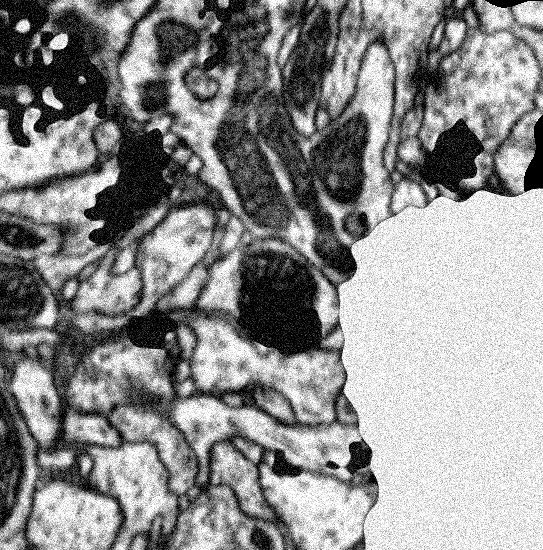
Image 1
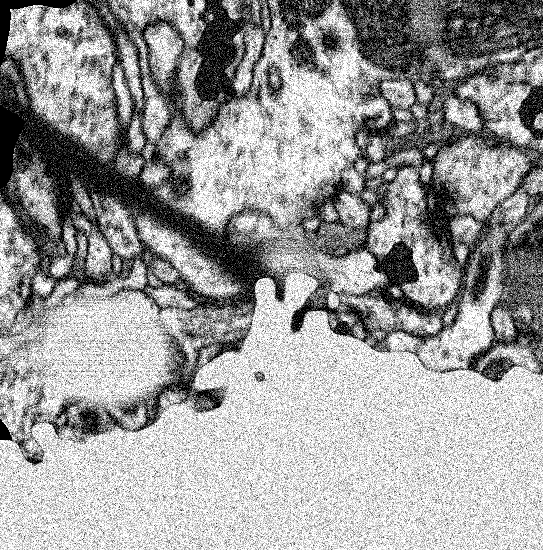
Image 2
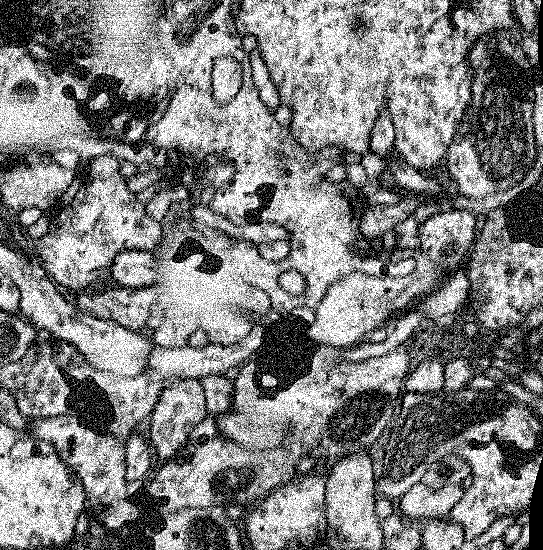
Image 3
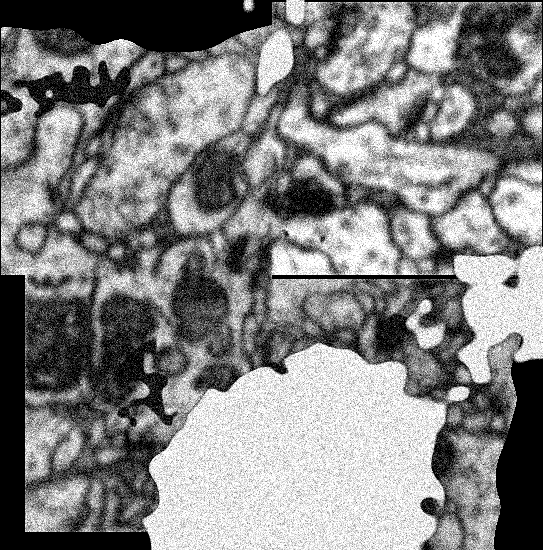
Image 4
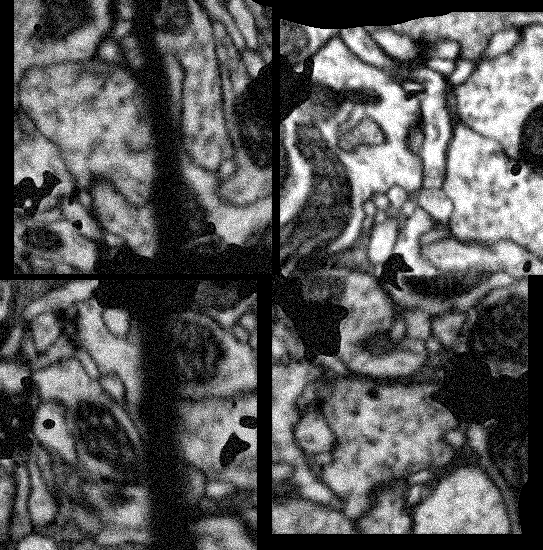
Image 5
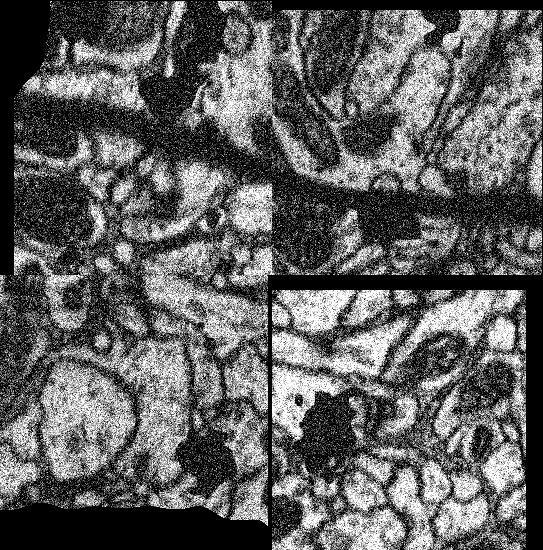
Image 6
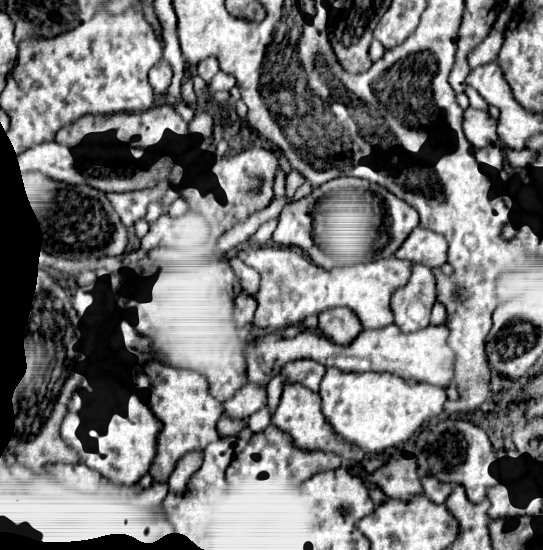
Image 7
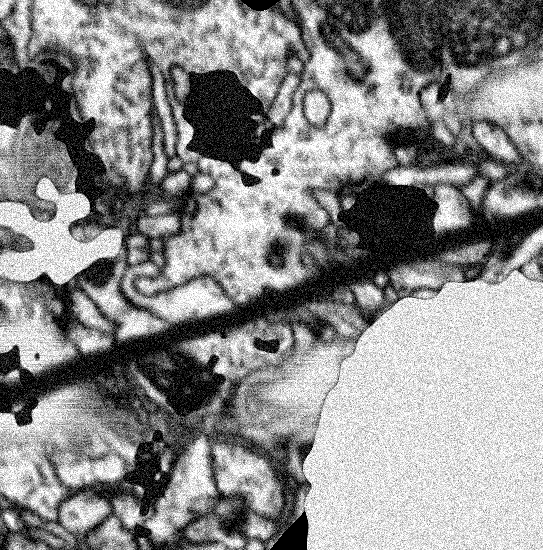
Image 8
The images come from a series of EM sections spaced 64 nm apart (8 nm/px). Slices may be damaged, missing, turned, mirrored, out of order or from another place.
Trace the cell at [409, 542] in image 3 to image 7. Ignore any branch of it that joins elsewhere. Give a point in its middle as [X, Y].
[458, 452]

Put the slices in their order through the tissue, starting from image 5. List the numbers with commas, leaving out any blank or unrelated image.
5, 7, 1, 6, 4, 2, 8, 3

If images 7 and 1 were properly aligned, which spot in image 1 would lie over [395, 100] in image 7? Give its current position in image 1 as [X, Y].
[333, 176]

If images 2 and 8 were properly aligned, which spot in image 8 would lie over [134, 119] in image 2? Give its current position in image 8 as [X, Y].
[171, 142]

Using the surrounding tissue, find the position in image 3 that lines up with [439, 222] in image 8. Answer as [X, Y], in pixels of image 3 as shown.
[108, 197]

